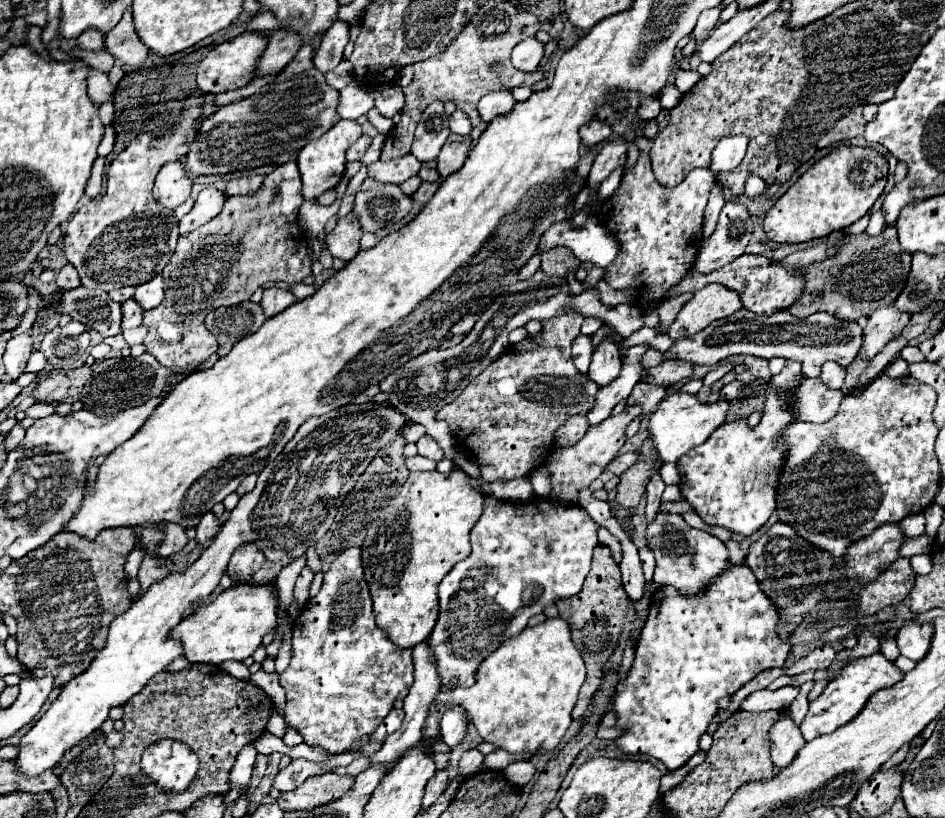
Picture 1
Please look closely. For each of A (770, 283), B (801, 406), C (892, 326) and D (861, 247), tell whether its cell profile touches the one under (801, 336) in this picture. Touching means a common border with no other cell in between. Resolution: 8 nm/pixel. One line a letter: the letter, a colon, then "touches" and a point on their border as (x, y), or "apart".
A: touches (761, 313)
B: touches (811, 376)
C: touches (862, 342)
D: touches (820, 311)

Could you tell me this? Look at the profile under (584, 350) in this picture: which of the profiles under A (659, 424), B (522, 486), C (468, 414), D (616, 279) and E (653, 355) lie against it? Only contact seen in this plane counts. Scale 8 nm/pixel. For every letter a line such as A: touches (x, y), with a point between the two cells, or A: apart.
A: apart
B: apart
C: touches (570, 350)
D: apart
E: apart

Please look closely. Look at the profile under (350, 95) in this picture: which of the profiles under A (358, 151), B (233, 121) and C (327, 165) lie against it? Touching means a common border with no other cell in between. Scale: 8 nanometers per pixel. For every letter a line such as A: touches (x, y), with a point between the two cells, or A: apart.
A: apart
B: touches (337, 106)
C: touches (348, 119)

